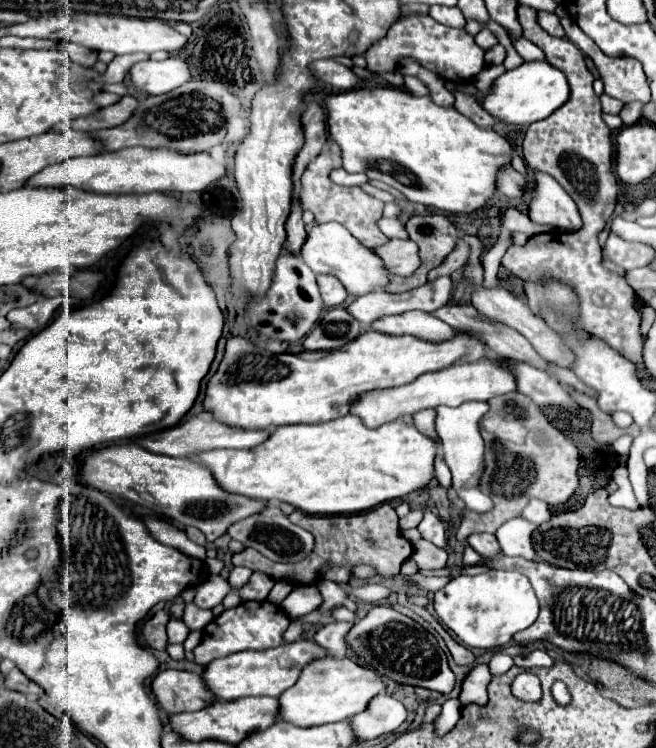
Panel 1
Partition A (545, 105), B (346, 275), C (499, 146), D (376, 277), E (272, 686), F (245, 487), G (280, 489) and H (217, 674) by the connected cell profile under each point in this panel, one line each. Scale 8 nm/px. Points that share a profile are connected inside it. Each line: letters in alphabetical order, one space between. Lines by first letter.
A
B D
C
E H
F G

